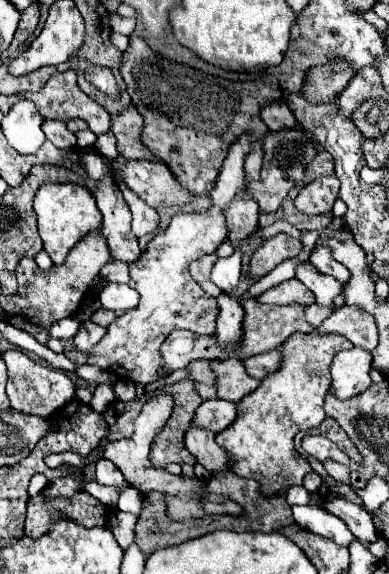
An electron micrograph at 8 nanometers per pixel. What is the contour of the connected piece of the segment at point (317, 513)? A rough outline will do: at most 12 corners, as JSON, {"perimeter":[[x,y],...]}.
{"perimeter":[[291,507],[301,529],[343,547],[355,541],[339,517],[321,507]]}

